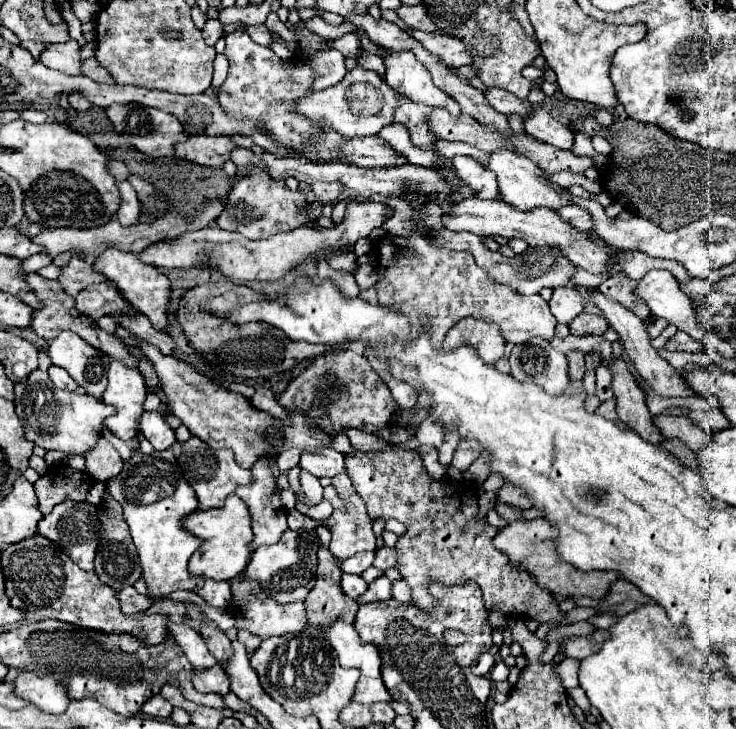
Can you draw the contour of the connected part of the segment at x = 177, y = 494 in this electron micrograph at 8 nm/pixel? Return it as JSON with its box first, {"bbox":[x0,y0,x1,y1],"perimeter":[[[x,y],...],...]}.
{"bbox":[106,450,202,602],"perimeter":[[[164,450],[154,452],[152,456],[132,456],[128,462],[124,462],[124,468],[116,480],[110,480],[106,488],[124,508],[124,518],[130,526],[150,600],[160,602],[176,590],[196,590],[202,586],[202,578],[194,578],[188,572],[188,560],[198,550],[200,540],[192,538],[192,534],[182,528],[182,518],[198,510],[196,494],[182,476],[174,452]]]}

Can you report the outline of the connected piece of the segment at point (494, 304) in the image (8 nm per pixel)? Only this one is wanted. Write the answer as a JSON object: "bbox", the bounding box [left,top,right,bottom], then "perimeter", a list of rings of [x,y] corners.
{"bbox":[378,232,556,348],"perimeter":[[[418,232],[410,238],[386,236],[380,242],[378,274],[378,302],[382,306],[394,306],[408,314],[410,322],[414,324],[414,332],[426,326],[430,330],[430,340],[436,348],[442,346],[442,340],[450,326],[468,316],[496,324],[504,340],[512,344],[522,344],[534,336],[548,342],[554,338],[556,318],[552,316],[548,302],[542,300],[542,296],[520,296],[506,286],[490,282],[490,278],[486,278],[486,272],[476,266],[470,254],[436,250]]]}

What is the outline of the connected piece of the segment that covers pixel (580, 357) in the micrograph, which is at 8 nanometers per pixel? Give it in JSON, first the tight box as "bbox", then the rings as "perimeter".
{"bbox":[568,352,584,380],"perimeter":[[[570,352],[568,354],[568,376],[570,380],[582,380],[584,376],[584,352]]]}

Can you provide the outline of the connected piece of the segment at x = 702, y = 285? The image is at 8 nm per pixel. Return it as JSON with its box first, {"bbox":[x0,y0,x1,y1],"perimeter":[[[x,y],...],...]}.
{"bbox":[680,278,711,296],"perimeter":[[[694,278],[688,281],[688,284],[680,284],[680,288],[682,288],[682,291],[688,296],[696,294],[705,295],[708,293],[710,285],[711,283],[707,280]]]}

